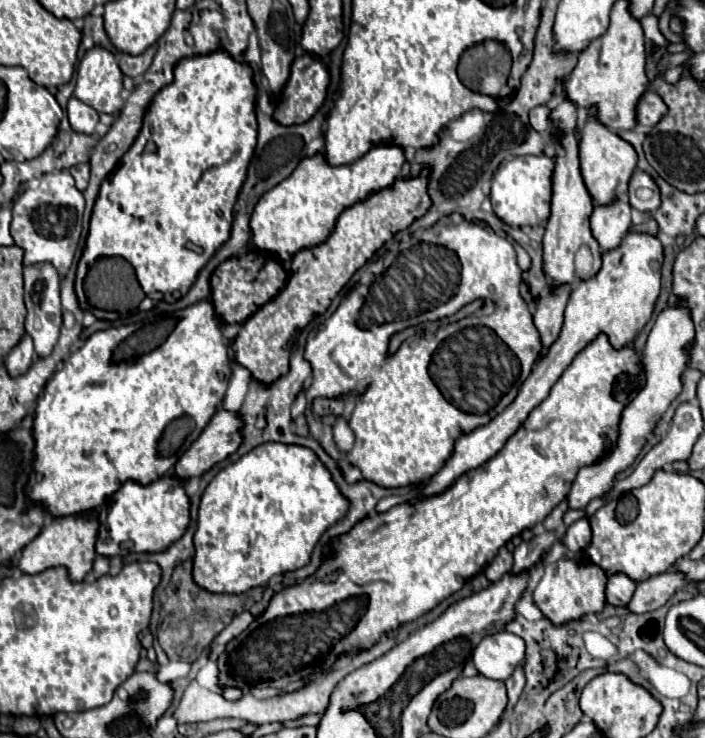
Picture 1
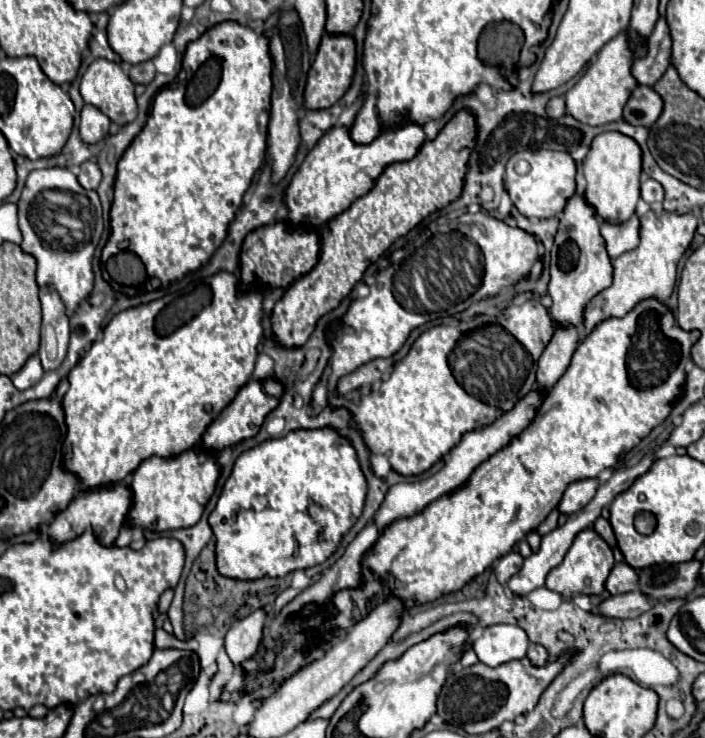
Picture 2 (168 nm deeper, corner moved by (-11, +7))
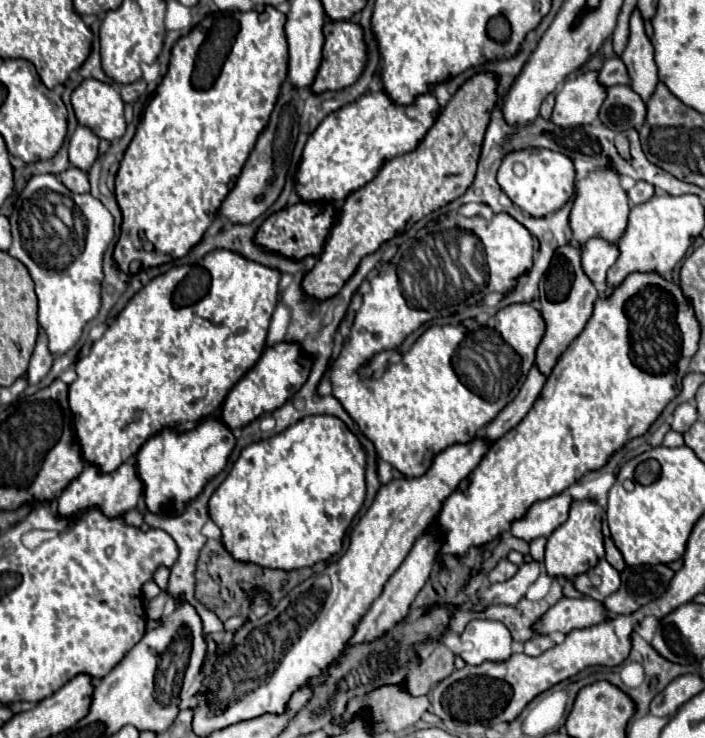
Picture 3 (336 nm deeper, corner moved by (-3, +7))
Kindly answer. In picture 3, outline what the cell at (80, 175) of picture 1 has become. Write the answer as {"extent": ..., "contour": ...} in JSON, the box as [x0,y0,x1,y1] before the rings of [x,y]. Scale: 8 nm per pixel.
{"extent":[59,166,89,194],"contour":[[[75,166],[67,168],[65,172],[61,172],[61,174],[59,174],[59,180],[61,180],[71,192],[79,192],[79,194],[89,192],[89,178],[87,178],[87,174],[85,174],[83,170],[75,168]]]}

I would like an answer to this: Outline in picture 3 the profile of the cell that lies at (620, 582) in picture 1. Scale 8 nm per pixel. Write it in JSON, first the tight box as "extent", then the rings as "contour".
{"extent":[573,560,621,602],"contour":[[[601,560],[587,574],[573,578],[573,582],[581,594],[603,602],[607,596],[611,596],[619,588],[621,578],[619,578],[619,572],[607,560]]]}

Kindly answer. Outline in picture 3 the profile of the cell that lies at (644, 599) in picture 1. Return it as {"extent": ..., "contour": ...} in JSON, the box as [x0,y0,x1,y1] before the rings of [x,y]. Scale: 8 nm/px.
{"extent":[535,598,609,634],"contour":[[[561,598],[555,606],[551,606],[543,618],[537,622],[535,630],[537,634],[549,634],[549,632],[563,632],[569,634],[577,628],[587,628],[605,622],[609,612],[603,612],[603,604],[591,598]]]}

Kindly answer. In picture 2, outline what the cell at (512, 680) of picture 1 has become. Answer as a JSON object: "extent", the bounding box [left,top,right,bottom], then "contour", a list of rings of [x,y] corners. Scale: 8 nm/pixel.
{"extent":[527,644,549,664],"contour":[[[531,644],[529,650],[527,650],[527,658],[533,664],[545,664],[549,660],[549,654],[547,654],[547,650],[541,644]]]}

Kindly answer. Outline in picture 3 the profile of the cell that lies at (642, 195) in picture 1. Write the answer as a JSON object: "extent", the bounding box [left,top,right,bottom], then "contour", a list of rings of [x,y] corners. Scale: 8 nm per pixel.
{"extent":[629,182,653,204],"contour":[[[637,182],[631,190],[629,190],[629,198],[633,204],[643,204],[647,200],[651,200],[653,196],[653,186],[647,182]]]}

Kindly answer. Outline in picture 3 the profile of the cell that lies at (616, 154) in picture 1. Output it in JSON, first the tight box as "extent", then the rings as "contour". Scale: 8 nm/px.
{"extent":[569,166,629,246],"contour":[[[607,166],[603,170],[589,172],[583,180],[575,182],[575,200],[569,216],[569,226],[571,238],[581,246],[593,236],[619,242],[619,238],[627,228],[627,216],[629,216],[629,196],[621,186],[621,178],[615,172],[615,168]]]}

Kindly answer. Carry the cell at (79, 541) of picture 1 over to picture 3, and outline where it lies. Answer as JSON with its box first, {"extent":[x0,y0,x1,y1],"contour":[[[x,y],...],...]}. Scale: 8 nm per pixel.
{"extent":[57,462,143,518],"contour":[[[131,462],[121,464],[111,474],[101,474],[95,466],[87,464],[83,468],[83,472],[57,498],[57,514],[61,518],[71,518],[81,510],[99,508],[107,518],[121,518],[125,512],[137,508],[141,492],[143,492],[143,486],[141,486],[141,482],[137,478],[137,472],[135,472],[135,466]]]}

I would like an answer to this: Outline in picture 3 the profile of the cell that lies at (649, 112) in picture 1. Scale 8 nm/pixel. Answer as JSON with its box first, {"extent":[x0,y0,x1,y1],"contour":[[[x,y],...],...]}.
{"extent":[599,86,647,130],"contour":[[[611,86],[607,88],[607,98],[601,106],[599,118],[611,130],[639,128],[647,116],[645,102],[631,86]]]}

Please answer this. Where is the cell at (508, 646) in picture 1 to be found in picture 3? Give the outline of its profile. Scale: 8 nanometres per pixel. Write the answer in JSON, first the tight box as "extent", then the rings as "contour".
{"extent":[461,620,511,664],"contour":[[[471,620],[461,634],[461,658],[467,664],[503,662],[511,658],[511,632],[495,620]]]}

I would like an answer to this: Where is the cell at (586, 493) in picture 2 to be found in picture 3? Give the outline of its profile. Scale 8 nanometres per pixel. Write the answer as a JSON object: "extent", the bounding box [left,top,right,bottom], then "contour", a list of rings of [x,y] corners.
{"extent":[511,494,575,542],"contour":[[[555,494],[547,500],[541,500],[531,506],[531,510],[511,526],[511,534],[531,542],[539,536],[549,536],[557,526],[561,526],[567,516],[569,508],[575,502],[569,494]]]}

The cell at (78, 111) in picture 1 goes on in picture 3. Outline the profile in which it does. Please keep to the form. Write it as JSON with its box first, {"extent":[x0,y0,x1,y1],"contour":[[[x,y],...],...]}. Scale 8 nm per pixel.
{"extent":[69,126,99,172],"contour":[[[77,126],[77,130],[69,140],[71,164],[87,172],[93,166],[97,152],[99,152],[99,138],[95,136],[95,132],[91,132],[91,128],[87,126]]]}

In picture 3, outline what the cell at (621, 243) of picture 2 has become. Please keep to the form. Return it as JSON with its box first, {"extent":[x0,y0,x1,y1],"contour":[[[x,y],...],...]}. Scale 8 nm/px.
{"extent":[581,238,619,290],"contour":[[[591,238],[583,246],[581,264],[585,274],[591,278],[591,282],[597,286],[597,290],[603,290],[605,284],[605,272],[617,262],[619,248],[615,242]]]}

